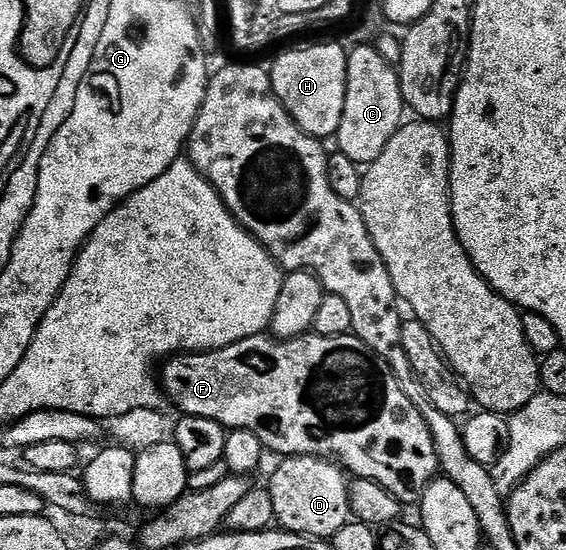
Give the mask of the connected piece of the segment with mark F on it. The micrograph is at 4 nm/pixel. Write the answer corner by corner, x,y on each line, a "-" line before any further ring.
311,332
289,340
275,340
265,333
260,333
255,338
240,340
236,344
224,347
223,350
173,355
165,359
160,370
160,386
165,397
169,401
171,398
179,406
179,411
182,414
208,416
208,420
216,420
221,426
225,426
227,431
247,430
248,432
256,432
256,436
260,436
263,447
267,451
275,450
278,456
313,454
316,458
333,460
354,478
367,478
373,482
378,482
393,498
398,499
403,504
409,504
409,502
417,503
419,501
422,491
434,481
439,473
439,468
436,448
432,444
428,424
416,408
414,401
402,390
402,384
403,382
392,372
390,365
379,354
372,352
372,348
368,348
368,344
364,344
364,340
360,340
352,332
344,336
320,336

